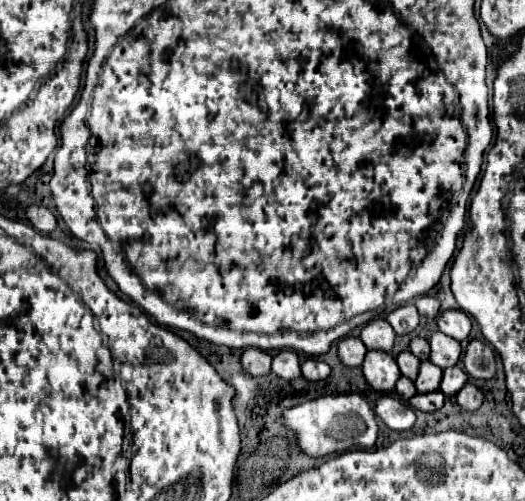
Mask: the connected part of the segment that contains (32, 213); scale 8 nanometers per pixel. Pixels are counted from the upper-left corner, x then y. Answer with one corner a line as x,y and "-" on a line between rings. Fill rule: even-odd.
32,205
32,207
28,207
26,215
28,215
28,219
32,221
32,225
34,225
38,231
42,231
42,233
50,233
50,231
54,231
56,225
58,225
56,215
54,215
50,209
46,209
46,207

